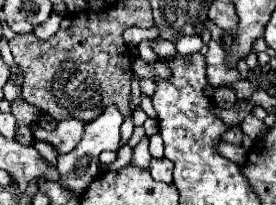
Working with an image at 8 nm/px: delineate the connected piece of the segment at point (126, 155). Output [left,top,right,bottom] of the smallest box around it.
[108,144,134,170]

